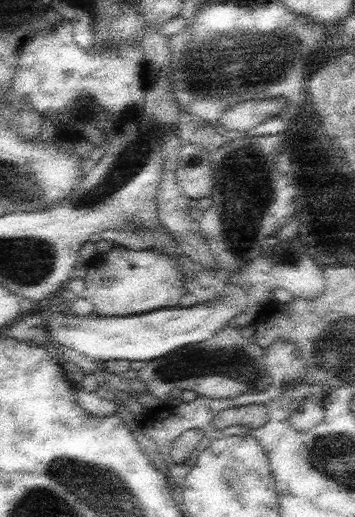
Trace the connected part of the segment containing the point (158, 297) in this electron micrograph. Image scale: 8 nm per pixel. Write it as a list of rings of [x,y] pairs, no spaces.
[[[115,244],[110,251],[98,252],[86,260],[86,265],[88,271],[84,276],[85,293],[83,298],[94,305],[92,314],[95,316],[125,317],[133,314],[152,313],[153,310],[178,305],[187,291],[178,261],[173,256],[158,250],[132,250]]]

